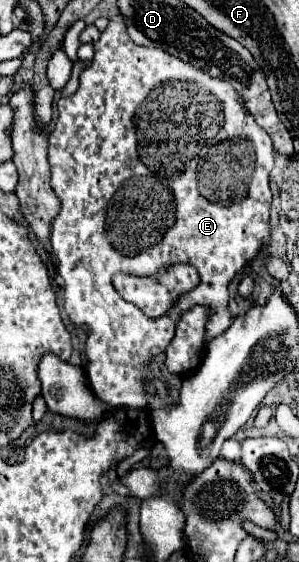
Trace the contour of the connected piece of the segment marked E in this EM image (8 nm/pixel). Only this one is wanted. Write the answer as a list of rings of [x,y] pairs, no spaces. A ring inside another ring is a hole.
[[[111,20],[93,46],[93,62],[81,72],[77,92],[67,98],[59,98],[59,116],[48,136],[51,186],[61,200],[61,210],[51,222],[49,240],[53,256],[57,258],[59,274],[65,278],[65,312],[73,324],[89,326],[91,330],[85,344],[89,386],[99,400],[113,408],[143,408],[147,406],[143,384],[147,360],[163,352],[171,342],[177,310],[187,310],[197,304],[211,306],[213,314],[207,324],[207,340],[229,328],[231,314],[227,310],[227,286],[233,276],[257,256],[269,236],[269,172],[273,164],[257,162],[253,148],[241,146],[245,140],[243,126],[247,108],[241,94],[225,80],[211,78],[161,48],[135,44],[127,36],[123,22]],[[167,112],[187,112],[191,118],[167,134]],[[191,120],[205,120],[205,132],[203,128],[191,126]],[[167,172],[175,172],[168,184]],[[173,264],[195,266],[201,282],[191,292],[179,296],[175,306],[155,320],[145,316],[145,312],[135,304],[125,302],[111,282],[117,272],[151,278],[161,268],[169,268]]]

